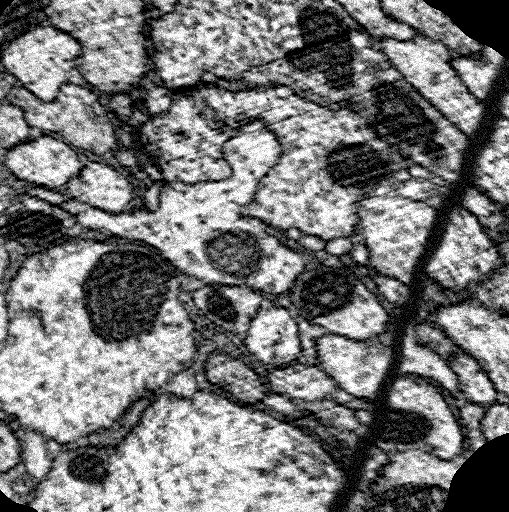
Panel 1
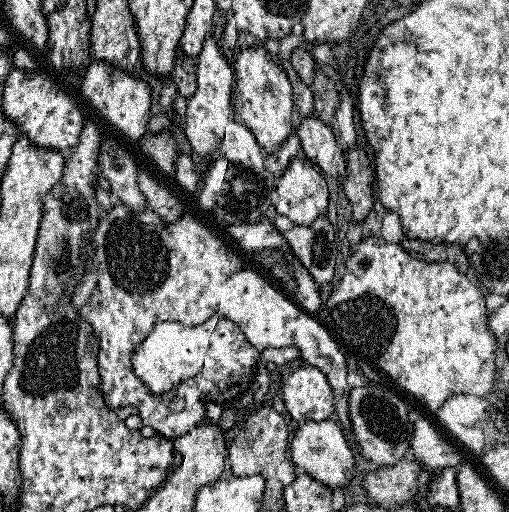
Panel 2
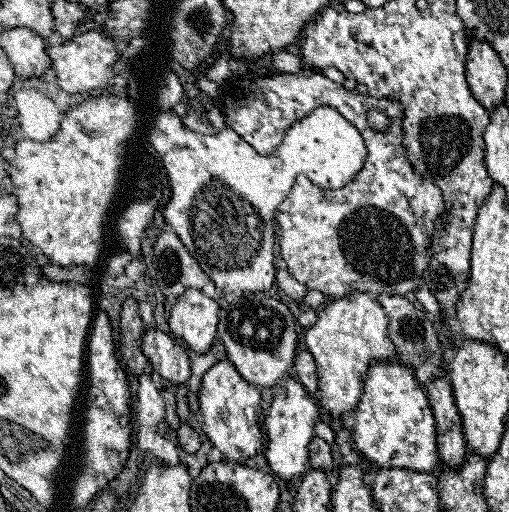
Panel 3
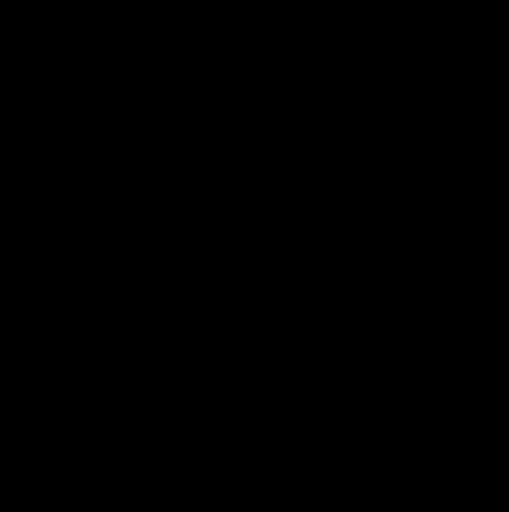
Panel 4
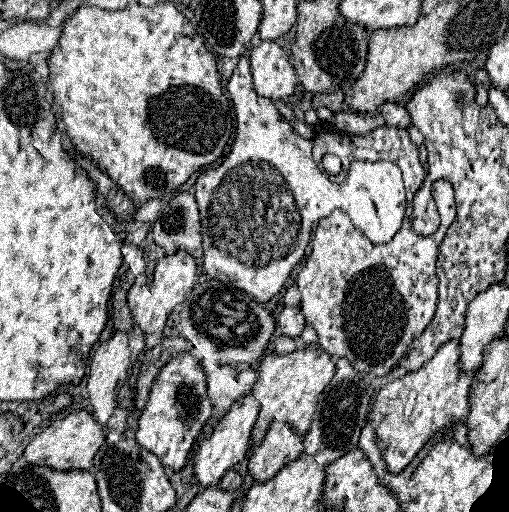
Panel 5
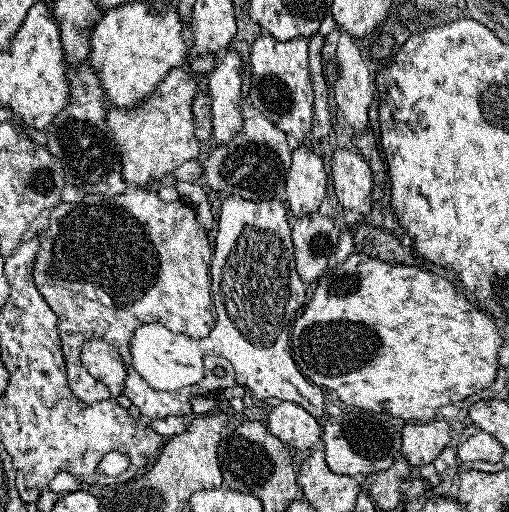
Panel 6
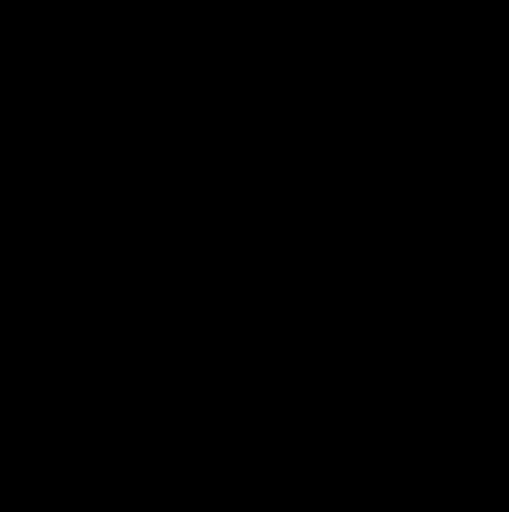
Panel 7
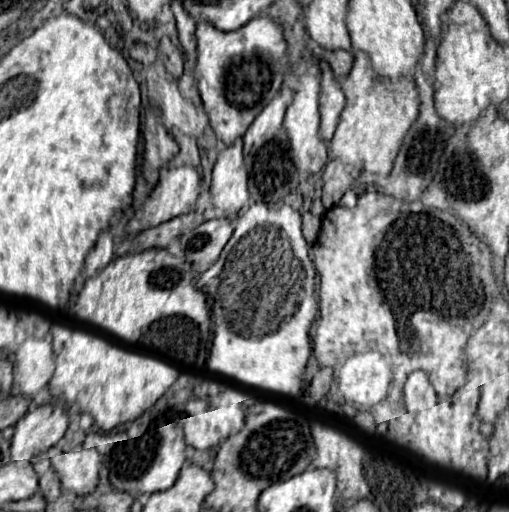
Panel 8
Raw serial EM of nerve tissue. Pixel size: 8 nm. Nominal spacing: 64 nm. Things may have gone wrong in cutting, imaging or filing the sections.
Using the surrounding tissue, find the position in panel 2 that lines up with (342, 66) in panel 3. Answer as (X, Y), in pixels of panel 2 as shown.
(135, 443)

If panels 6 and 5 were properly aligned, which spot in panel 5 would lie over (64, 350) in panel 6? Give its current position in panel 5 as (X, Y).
(447, 237)

